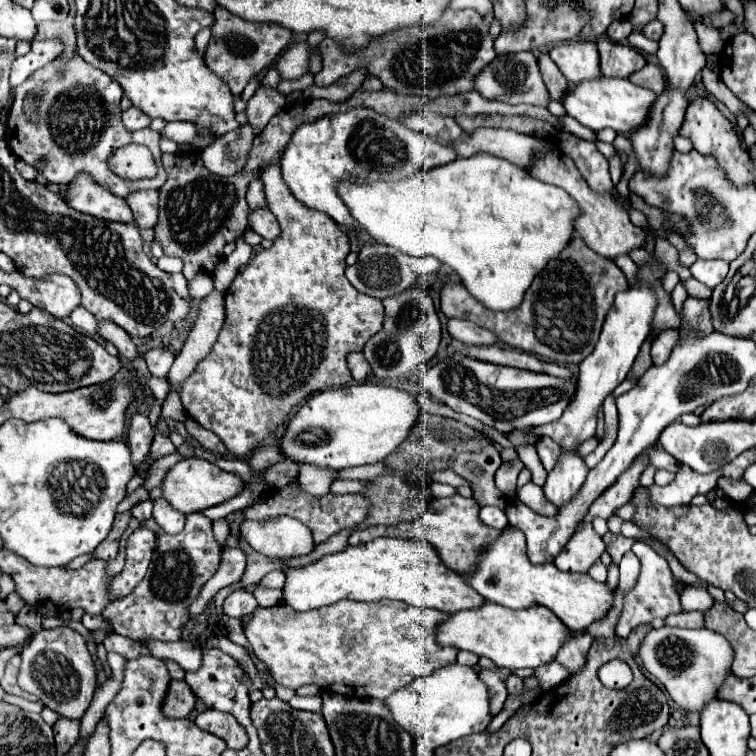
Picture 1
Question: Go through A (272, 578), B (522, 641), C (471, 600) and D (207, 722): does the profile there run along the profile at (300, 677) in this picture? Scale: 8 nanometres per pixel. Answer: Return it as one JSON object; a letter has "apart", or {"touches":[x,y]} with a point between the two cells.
{"A":"apart","B":{"touches":[441,643]},"C":{"touches":[309,610]},"D":"apart"}

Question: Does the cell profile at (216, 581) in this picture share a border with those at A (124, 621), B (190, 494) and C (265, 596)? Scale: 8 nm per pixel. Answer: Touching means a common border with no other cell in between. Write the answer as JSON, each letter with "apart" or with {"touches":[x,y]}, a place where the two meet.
{"A":{"touches":[204,585]},"B":"apart","C":"apart"}

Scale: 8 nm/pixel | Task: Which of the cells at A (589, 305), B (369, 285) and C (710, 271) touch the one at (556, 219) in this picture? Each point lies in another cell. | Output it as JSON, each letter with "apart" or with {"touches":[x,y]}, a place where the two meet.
{"A":{"touches":[525,290]},"B":{"touches":[408,253]},"C":"apart"}

